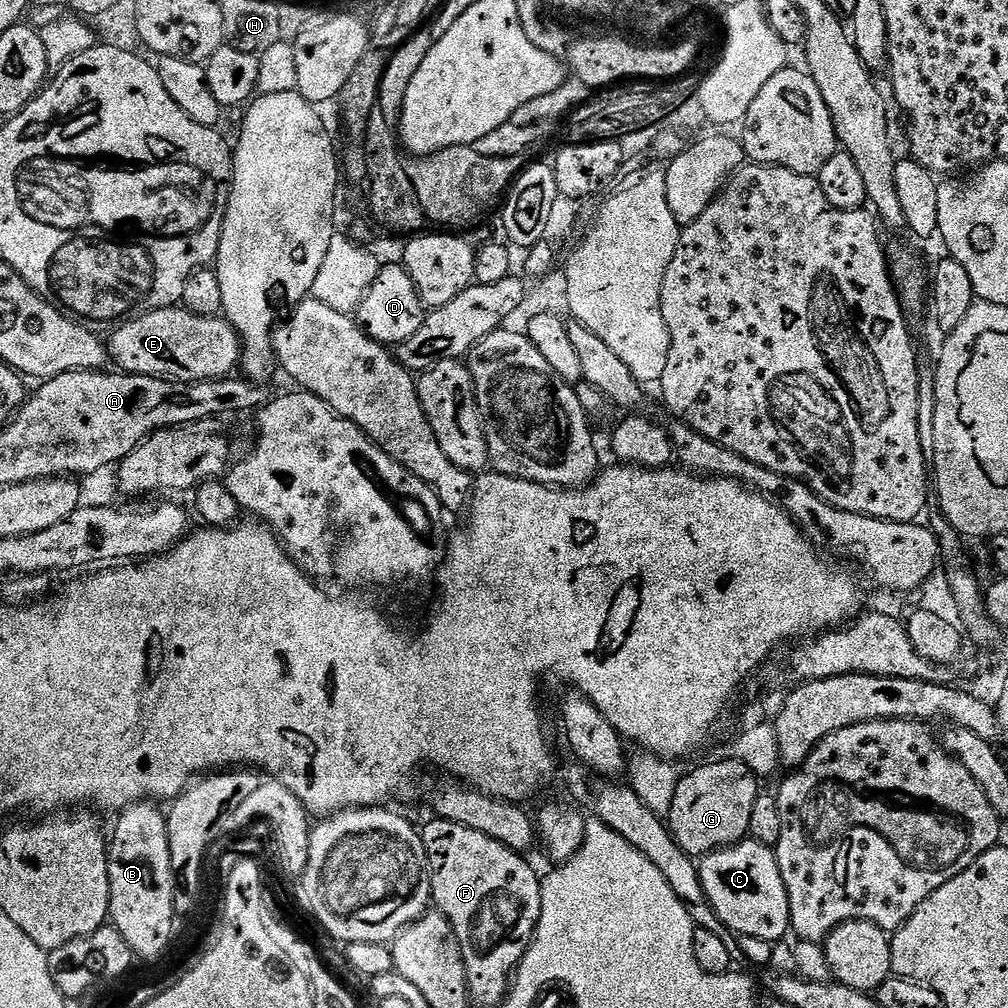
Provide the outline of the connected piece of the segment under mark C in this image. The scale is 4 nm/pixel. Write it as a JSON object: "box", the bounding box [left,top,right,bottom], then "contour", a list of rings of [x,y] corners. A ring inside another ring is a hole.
{"box":[698,838,792,942],"contour":[[[745,838],[738,844],[709,852],[699,861],[698,867],[704,897],[729,933],[773,942],[783,941],[787,937],[784,935],[789,935],[792,927],[790,902],[773,849],[757,840]]]}

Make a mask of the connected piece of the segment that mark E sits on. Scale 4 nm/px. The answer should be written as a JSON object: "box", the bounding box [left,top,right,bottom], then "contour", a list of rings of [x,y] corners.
{"box":[110,306,242,384],"contour":[[[183,306],[145,311],[121,323],[116,330],[112,344],[110,340],[111,359],[114,364],[116,360],[117,369],[133,376],[156,376],[159,380],[181,380],[187,384],[222,380],[231,377],[242,360],[240,335],[227,320],[196,316]]]}

